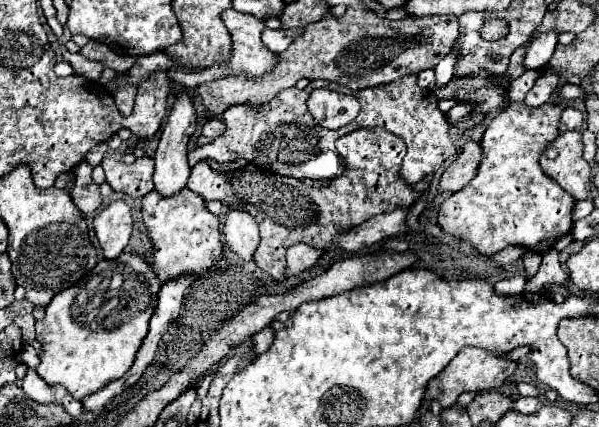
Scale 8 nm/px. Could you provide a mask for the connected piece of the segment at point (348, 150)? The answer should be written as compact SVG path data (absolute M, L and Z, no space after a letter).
M373 127L357 129L339 137L337 153L345 159L345 171L327 181L293 179L277 173L267 173L249 163L245 169L217 173L207 161L199 161L191 168L187 188L201 195L205 201L221 201L227 209L243 209L251 213L261 231L261 245L255 251L255 263L273 279L285 279L285 255L293 243L307 243L325 251L333 239L347 229L371 219L373 215L393 211L397 207L411 207L419 193L413 191L399 177L405 143L401 137Z

